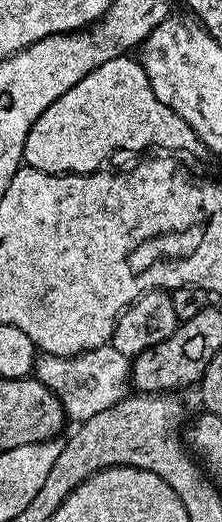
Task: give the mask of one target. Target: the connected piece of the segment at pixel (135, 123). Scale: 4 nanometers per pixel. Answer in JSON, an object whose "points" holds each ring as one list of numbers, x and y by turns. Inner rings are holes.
{"points":[[124,55,114,57,101,67,89,71,85,79,81,79,65,95,61,95,33,123,29,135,25,139,23,159,28,169,45,171,46,173,94,173,99,165,110,153,119,153,124,149,127,153,139,153,142,149,155,149,151,151,175,151,171,149,187,149,196,144,197,138,194,131,157,95,153,95,151,81,144,75,143,66,134,56]]}

